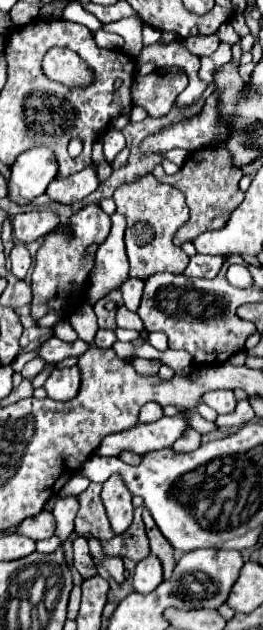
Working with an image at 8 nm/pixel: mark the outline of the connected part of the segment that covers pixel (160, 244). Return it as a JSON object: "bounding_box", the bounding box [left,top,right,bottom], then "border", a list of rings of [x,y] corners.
{"bounding_box":[113,173,189,279],"border":[[[147,173],[135,183],[119,187],[113,195],[113,201],[117,203],[117,211],[127,219],[125,247],[131,263],[129,275],[147,279],[151,273],[157,271],[183,273],[189,263],[189,255],[181,247],[173,245],[173,235],[189,217],[185,195],[171,185],[159,183],[151,173]]]}

